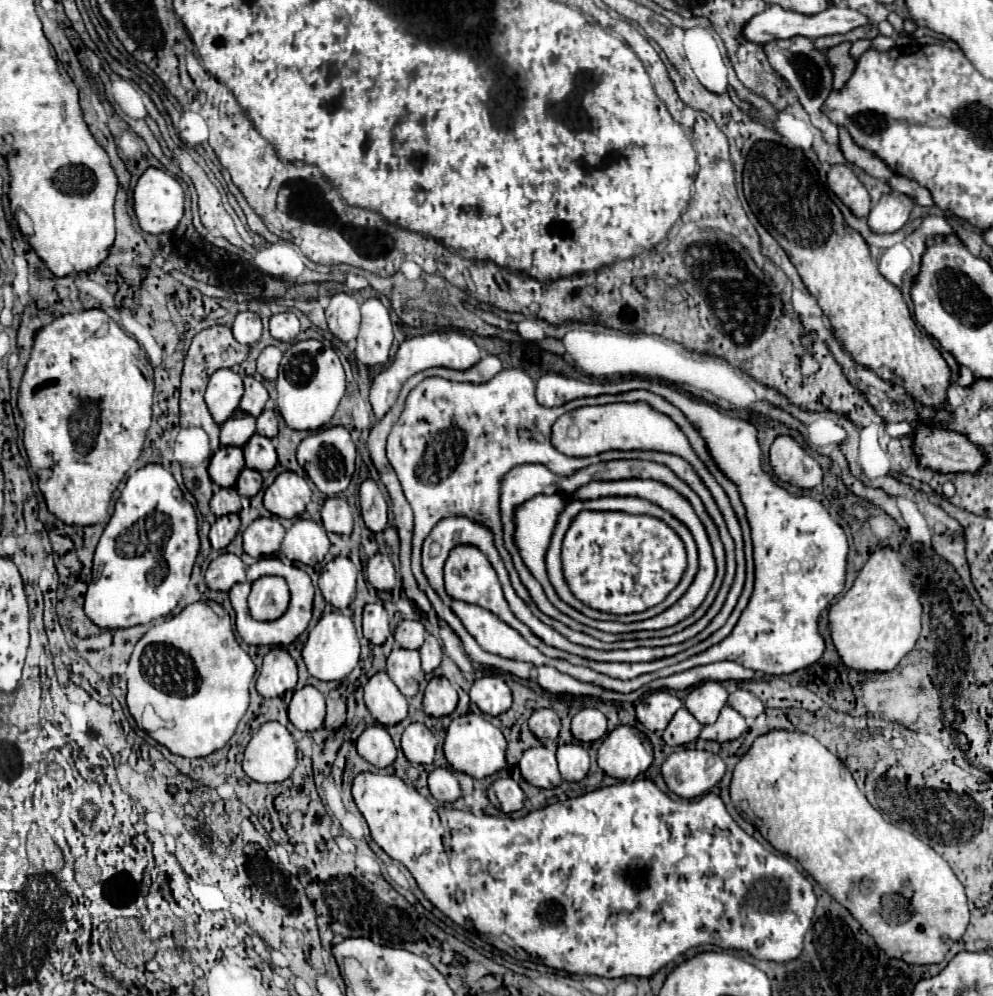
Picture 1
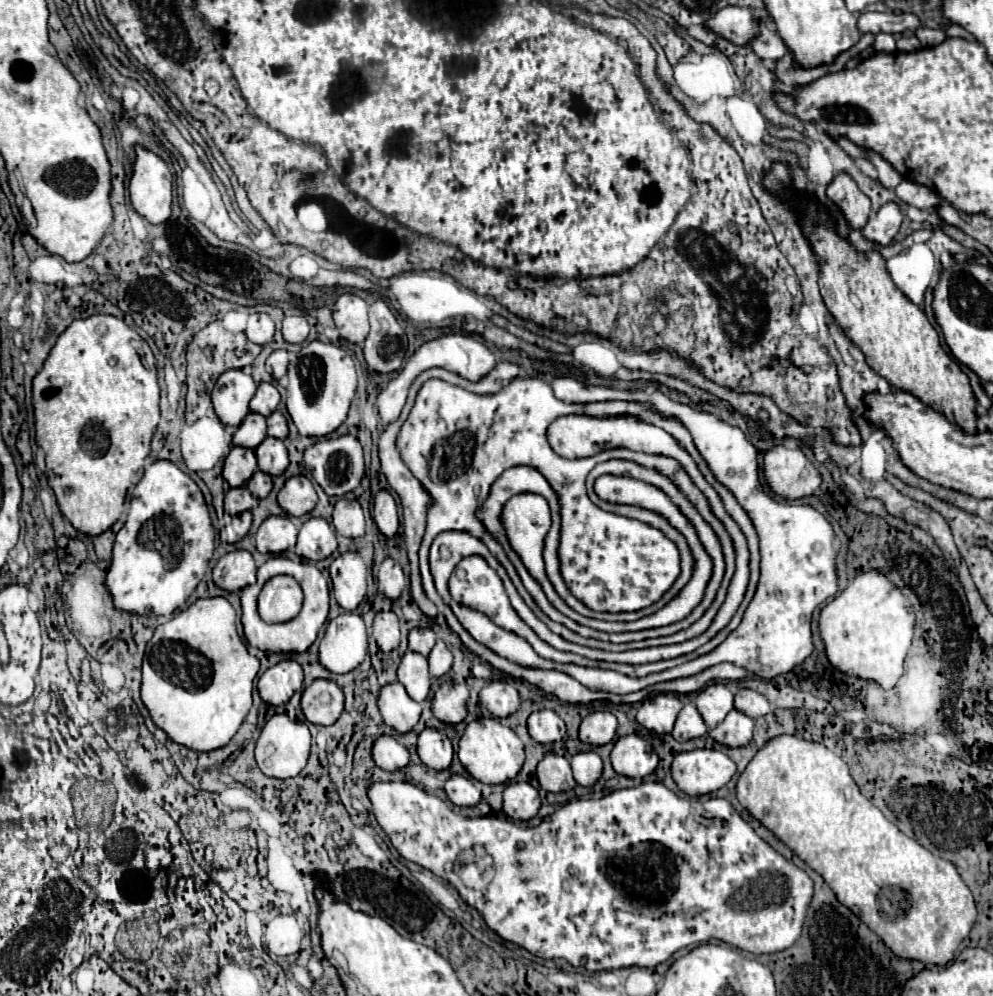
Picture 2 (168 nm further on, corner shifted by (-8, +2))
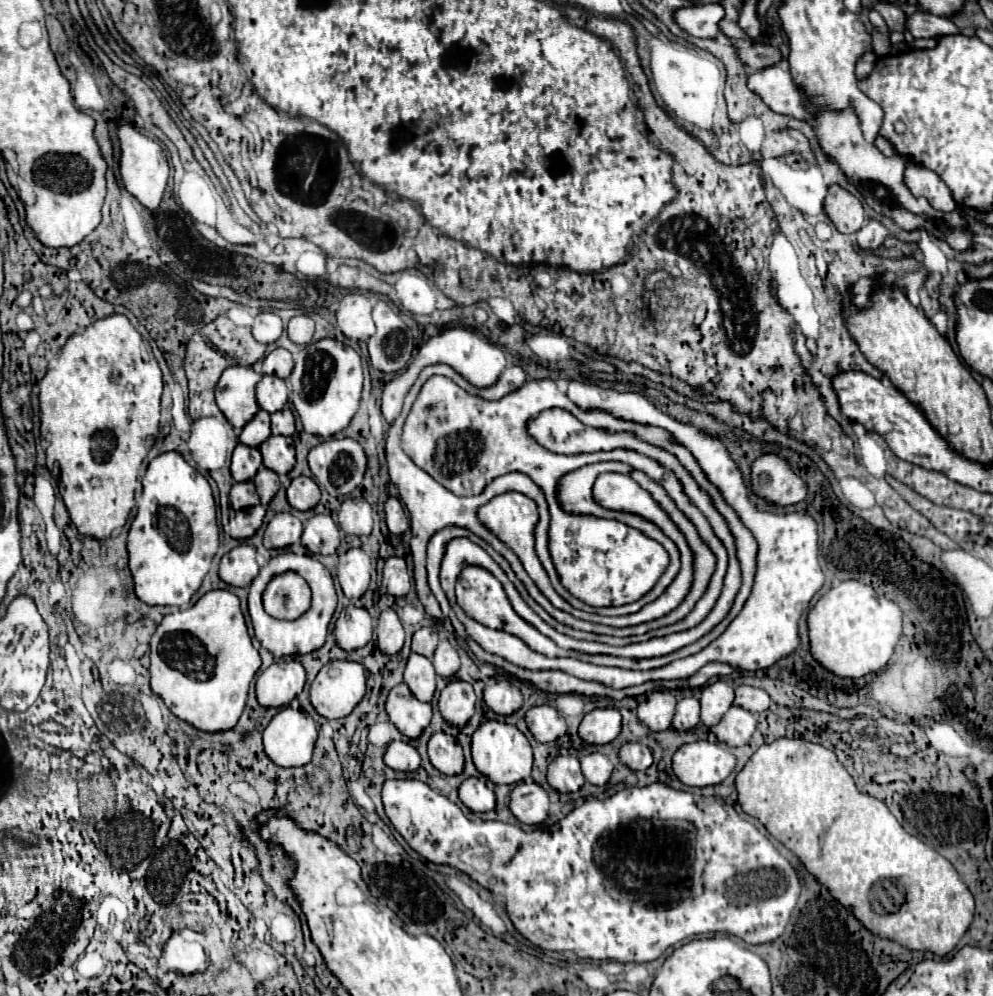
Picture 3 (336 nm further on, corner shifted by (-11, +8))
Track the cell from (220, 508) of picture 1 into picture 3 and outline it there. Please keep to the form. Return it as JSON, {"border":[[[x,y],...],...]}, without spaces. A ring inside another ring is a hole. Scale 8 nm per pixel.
{"border":[[[243,481],[243,483],[235,483],[231,487],[231,493],[229,493],[229,503],[235,511],[239,509],[245,509],[245,507],[253,507],[253,505],[259,505],[259,495],[255,491],[255,485],[251,481]]]}

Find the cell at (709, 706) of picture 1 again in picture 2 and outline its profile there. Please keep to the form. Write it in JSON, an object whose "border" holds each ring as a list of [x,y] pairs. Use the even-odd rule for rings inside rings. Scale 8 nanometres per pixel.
{"border":[[[716,683],[698,693],[696,707],[698,707],[706,727],[714,729],[718,723],[724,721],[728,711],[734,709],[734,695],[726,689],[726,685]]]}

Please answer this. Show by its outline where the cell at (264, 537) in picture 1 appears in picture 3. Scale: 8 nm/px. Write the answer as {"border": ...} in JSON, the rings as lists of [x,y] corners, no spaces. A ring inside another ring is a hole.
{"border":[[[277,513],[267,523],[267,529],[263,535],[263,545],[267,549],[289,547],[301,539],[301,531],[303,531],[303,525],[297,517],[293,517],[291,513]]]}

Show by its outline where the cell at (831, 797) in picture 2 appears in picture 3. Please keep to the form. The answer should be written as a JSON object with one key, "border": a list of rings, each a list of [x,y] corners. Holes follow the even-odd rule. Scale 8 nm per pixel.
{"border":[[[781,737],[761,745],[751,755],[747,765],[737,773],[735,787],[743,811],[757,817],[777,841],[791,849],[807,871],[813,873],[841,905],[851,909],[873,935],[887,937],[911,951],[931,951],[945,957],[969,929],[975,901],[953,863],[909,835],[885,803],[857,791],[853,777],[837,761],[833,751],[805,739]]]}

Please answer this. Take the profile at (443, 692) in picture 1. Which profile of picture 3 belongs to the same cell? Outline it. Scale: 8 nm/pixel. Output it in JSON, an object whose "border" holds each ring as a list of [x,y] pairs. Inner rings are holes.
{"border":[[[451,679],[439,697],[443,719],[455,727],[463,727],[475,713],[475,693],[467,681]]]}

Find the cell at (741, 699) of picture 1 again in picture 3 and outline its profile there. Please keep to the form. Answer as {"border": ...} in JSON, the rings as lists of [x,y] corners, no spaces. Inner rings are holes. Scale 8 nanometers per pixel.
{"border":[[[739,685],[735,689],[735,705],[751,711],[751,713],[761,713],[769,709],[771,697],[759,689],[759,687],[749,687],[749,685]]]}

